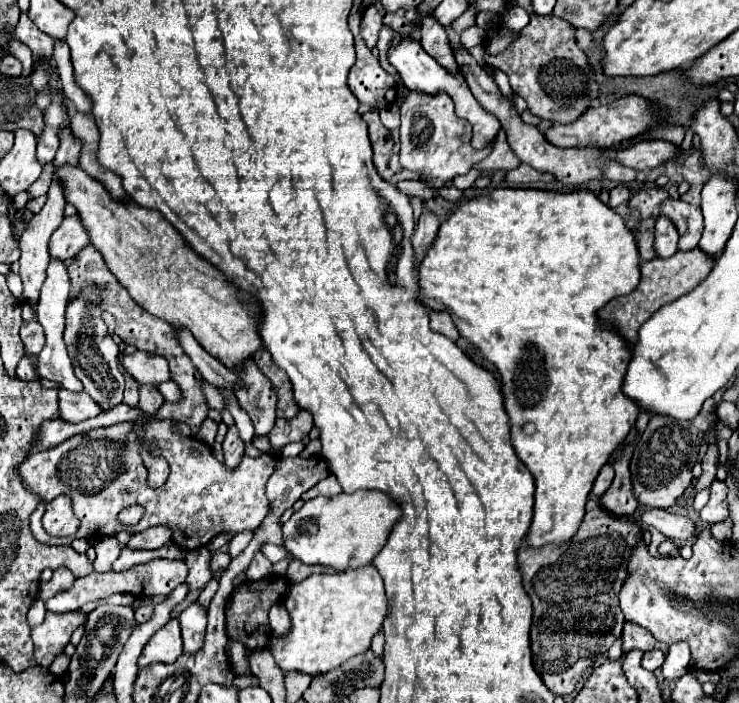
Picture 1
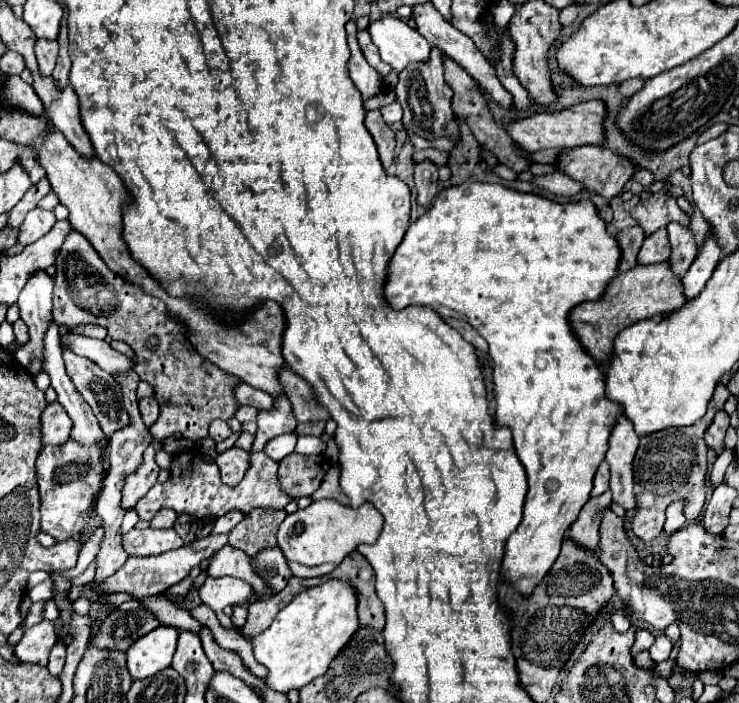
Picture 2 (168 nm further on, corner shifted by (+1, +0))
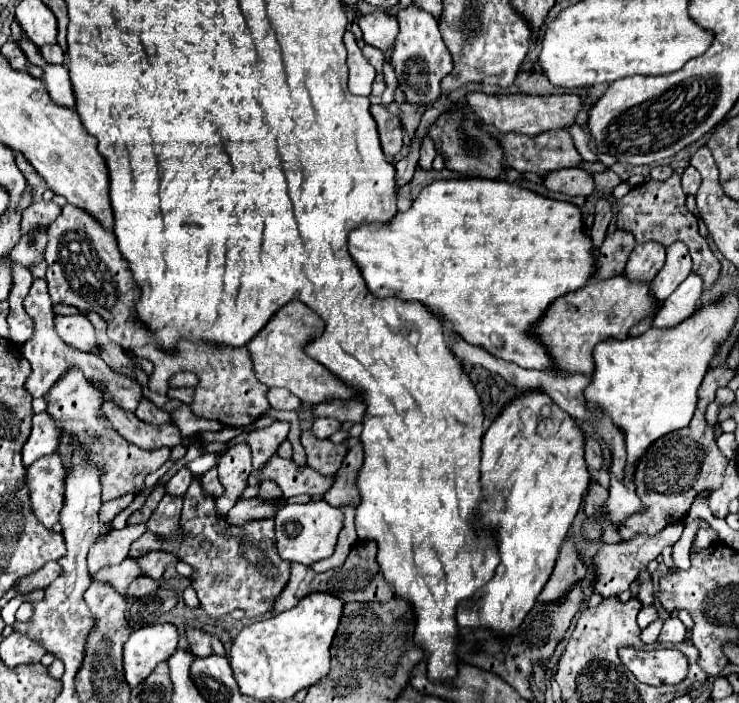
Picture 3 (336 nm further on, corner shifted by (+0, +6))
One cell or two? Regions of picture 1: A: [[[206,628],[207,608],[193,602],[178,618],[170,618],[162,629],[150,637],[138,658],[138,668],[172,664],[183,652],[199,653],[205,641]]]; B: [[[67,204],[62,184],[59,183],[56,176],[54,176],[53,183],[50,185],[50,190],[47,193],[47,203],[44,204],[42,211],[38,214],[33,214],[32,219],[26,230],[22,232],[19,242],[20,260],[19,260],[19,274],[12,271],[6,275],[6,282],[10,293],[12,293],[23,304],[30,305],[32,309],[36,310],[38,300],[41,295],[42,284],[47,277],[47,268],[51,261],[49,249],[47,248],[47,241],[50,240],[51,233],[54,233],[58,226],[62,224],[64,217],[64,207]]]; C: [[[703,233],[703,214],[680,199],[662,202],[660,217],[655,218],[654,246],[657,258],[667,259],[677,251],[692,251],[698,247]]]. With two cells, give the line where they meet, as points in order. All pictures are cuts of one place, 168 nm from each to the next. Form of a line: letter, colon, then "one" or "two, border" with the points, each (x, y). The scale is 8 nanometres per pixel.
A: two, border (178, 618), (180, 635), (183, 651)
B: two, border (19, 274), (22, 283), (20, 294), (30, 303)
C: two, border (661, 214), (677, 230), (678, 250)

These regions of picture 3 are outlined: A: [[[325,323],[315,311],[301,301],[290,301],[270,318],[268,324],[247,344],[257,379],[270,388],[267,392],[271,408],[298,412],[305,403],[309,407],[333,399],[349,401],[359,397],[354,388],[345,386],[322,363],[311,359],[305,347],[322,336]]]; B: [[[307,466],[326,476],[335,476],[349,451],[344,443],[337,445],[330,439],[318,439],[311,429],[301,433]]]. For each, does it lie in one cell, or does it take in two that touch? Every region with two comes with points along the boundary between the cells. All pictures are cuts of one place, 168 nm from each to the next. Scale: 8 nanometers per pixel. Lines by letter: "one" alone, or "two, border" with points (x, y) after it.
A: two, border (270, 388), (285, 387), (303, 402)
B: one

